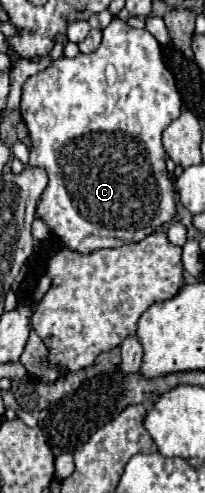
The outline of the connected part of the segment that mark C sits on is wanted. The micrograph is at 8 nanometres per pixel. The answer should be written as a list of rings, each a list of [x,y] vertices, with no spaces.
[[[113,18],[101,32],[103,40],[95,52],[53,60],[49,68],[25,82],[21,98],[21,116],[31,134],[29,164],[41,166],[49,174],[49,186],[35,216],[47,222],[63,246],[81,254],[117,246],[117,242],[139,242],[177,214],[161,144],[163,130],[181,114],[175,78],[165,66],[159,42],[147,30],[131,28],[121,18]]]

